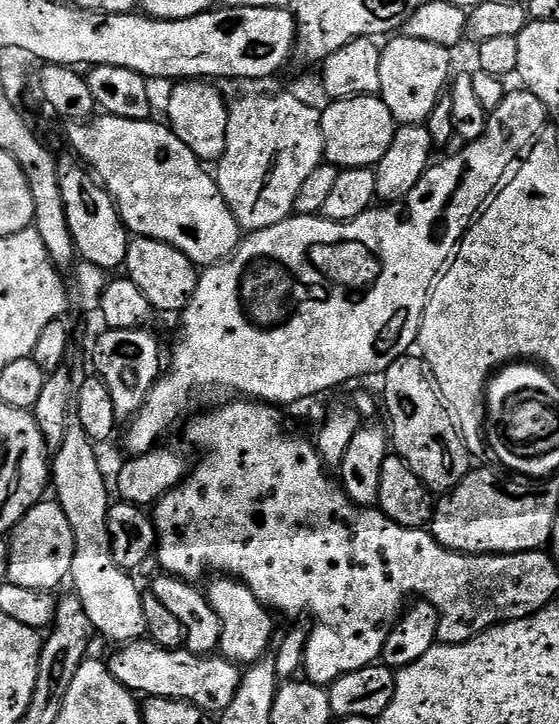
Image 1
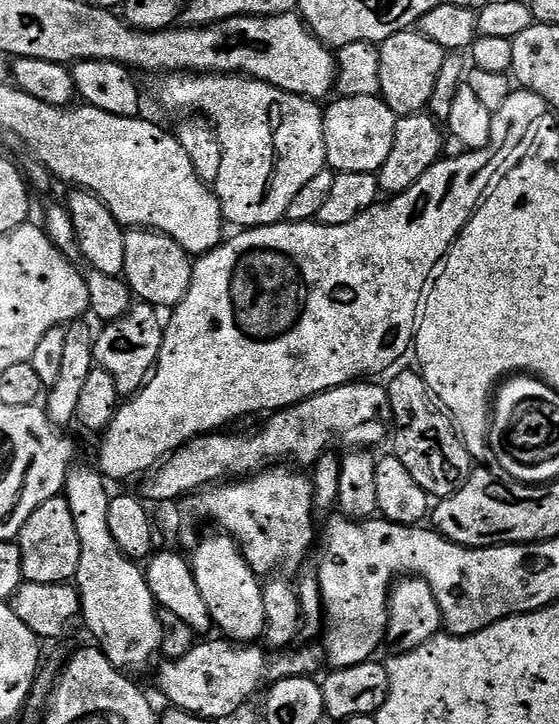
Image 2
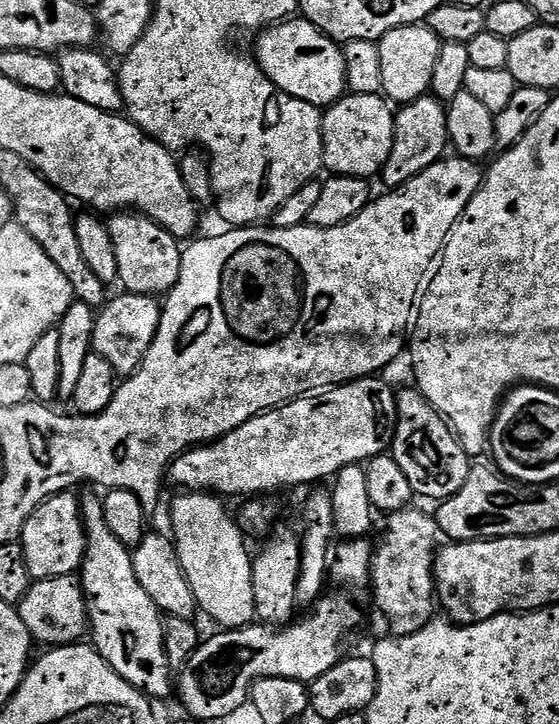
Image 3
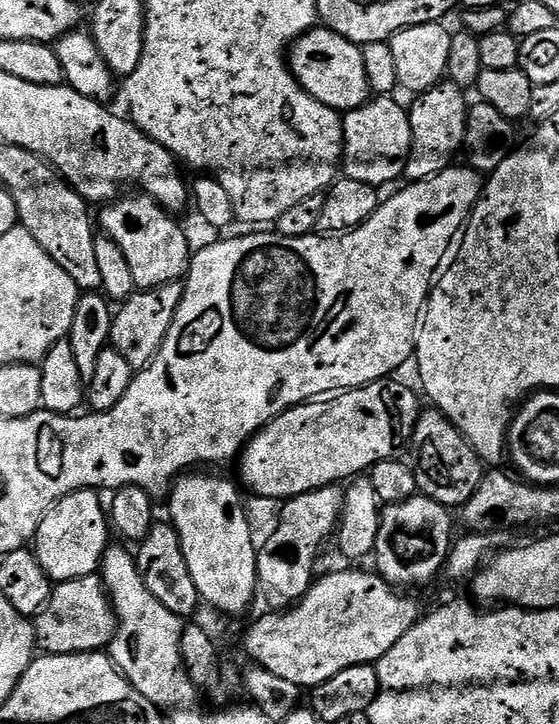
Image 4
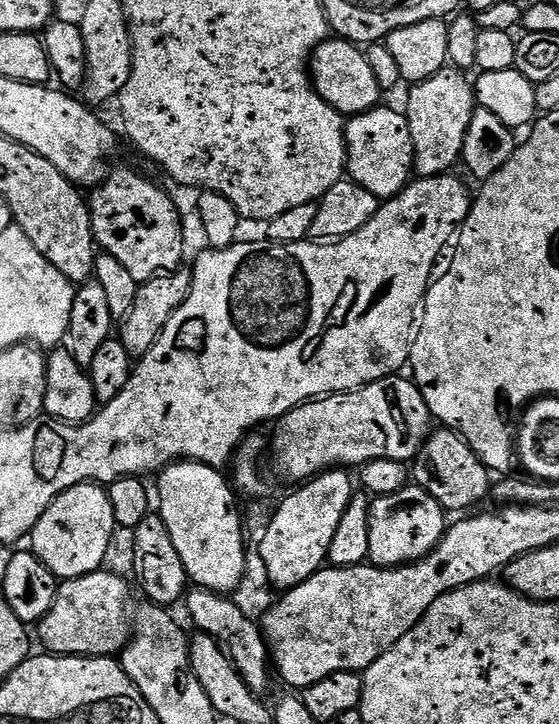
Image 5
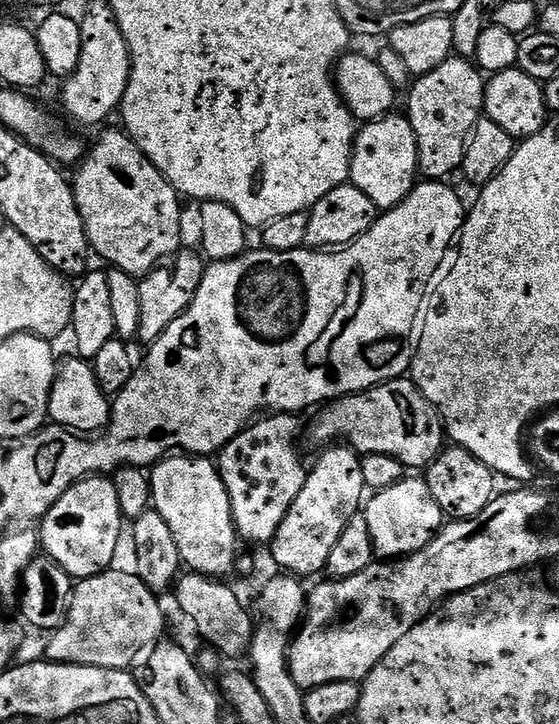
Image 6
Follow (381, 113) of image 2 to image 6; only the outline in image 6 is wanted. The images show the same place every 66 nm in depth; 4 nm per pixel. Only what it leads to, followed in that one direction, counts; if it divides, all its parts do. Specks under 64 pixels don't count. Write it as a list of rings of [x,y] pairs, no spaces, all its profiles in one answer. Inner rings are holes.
[[[389,114],[383,116],[381,120],[369,120],[357,131],[356,141],[352,143],[352,165],[348,171],[350,182],[370,202],[374,202],[377,210],[387,210],[398,206],[412,192],[418,183],[418,142],[414,134],[414,126],[409,122],[407,115]]]

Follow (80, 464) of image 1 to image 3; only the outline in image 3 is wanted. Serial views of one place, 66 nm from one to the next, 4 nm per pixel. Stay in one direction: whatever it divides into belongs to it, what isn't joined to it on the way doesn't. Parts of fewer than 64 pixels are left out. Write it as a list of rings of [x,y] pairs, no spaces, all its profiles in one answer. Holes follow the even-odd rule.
[[[84,500],[82,504],[84,527],[88,534],[88,554],[82,565],[82,587],[90,601],[90,614],[92,617],[92,628],[94,636],[94,647],[126,682],[140,689],[145,696],[157,698],[156,696],[173,695],[174,676],[172,672],[174,665],[168,661],[168,637],[166,635],[166,620],[160,611],[160,607],[152,601],[150,594],[146,594],[146,586],[138,582],[138,574],[134,570],[132,552],[129,545],[122,543],[110,530],[107,518],[104,517],[104,501]]]

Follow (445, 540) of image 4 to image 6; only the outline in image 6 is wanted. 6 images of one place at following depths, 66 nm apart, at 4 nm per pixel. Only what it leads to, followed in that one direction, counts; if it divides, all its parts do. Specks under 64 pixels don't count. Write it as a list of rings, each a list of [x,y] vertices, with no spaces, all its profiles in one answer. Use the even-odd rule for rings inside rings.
[[[412,474],[394,486],[373,491],[362,508],[366,526],[370,530],[372,550],[380,558],[403,558],[411,552],[422,550],[444,527],[446,517],[438,506],[434,494],[430,494],[427,479]]]

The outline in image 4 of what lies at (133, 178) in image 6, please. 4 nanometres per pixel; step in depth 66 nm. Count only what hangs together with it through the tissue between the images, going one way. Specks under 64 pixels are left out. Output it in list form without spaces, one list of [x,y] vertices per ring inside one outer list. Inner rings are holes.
[[[121,195],[101,211],[105,212],[98,216],[98,224],[104,227],[101,228],[103,235],[122,250],[126,263],[130,265],[130,278],[134,278],[137,289],[160,288],[163,284],[183,281],[188,274],[190,251],[188,236],[176,221],[179,219],[156,203],[152,196],[135,195]]]

